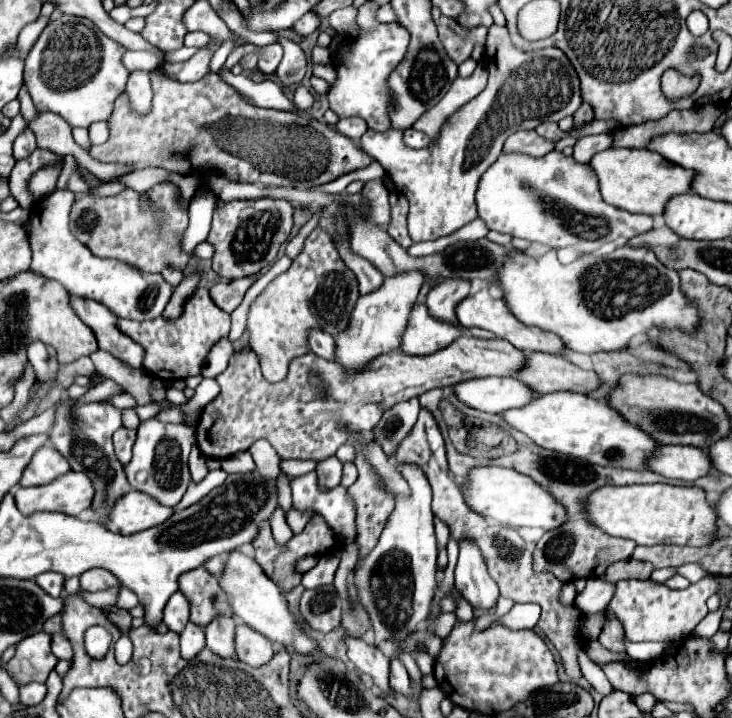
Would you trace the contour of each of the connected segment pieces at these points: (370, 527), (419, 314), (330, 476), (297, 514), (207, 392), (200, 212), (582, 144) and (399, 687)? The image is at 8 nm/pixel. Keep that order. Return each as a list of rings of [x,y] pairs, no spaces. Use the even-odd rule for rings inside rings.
[[[357,452],[355,466],[359,470],[359,478],[347,494],[355,504],[355,544],[359,548],[359,558],[365,558],[375,548],[395,508],[395,500],[389,500],[389,496],[381,496],[381,492],[377,492],[377,476],[373,476],[373,468],[365,464],[361,452]]]
[[[415,304],[405,336],[401,338],[401,350],[413,352],[415,356],[425,356],[449,346],[467,332],[469,330],[465,326],[433,318],[425,304]]]
[[[329,456],[321,462],[317,462],[317,484],[321,490],[329,490],[329,488],[335,488],[339,482],[341,482],[341,470],[343,470],[343,464],[337,460],[337,456]]]
[[[291,506],[291,510],[287,512],[287,522],[289,522],[289,526],[291,526],[291,530],[293,530],[293,534],[299,534],[303,528],[305,528],[309,519],[313,518],[313,510],[297,510],[297,508],[293,508]]]
[[[205,378],[197,388],[195,388],[195,396],[185,404],[185,406],[179,406],[185,414],[187,414],[187,422],[189,418],[193,418],[199,410],[203,410],[215,396],[219,394],[219,384],[211,378]]]
[[[209,194],[191,200],[191,204],[189,204],[189,226],[181,236],[181,248],[185,254],[191,256],[193,248],[199,242],[207,240],[207,234],[211,228],[213,208],[215,208],[215,198]]]
[[[599,134],[599,136],[585,136],[581,138],[575,148],[573,148],[573,158],[577,162],[589,162],[593,158],[593,154],[597,154],[599,150],[607,150],[611,148],[613,136],[611,134]]]
[[[393,658],[391,660],[391,678],[389,678],[389,682],[391,682],[391,688],[395,690],[395,692],[399,692],[399,694],[403,694],[405,698],[413,698],[411,694],[413,694],[413,690],[411,690],[411,680],[409,680],[409,674],[407,674],[407,670],[405,670],[405,666],[401,664],[401,660],[397,660],[397,658]]]

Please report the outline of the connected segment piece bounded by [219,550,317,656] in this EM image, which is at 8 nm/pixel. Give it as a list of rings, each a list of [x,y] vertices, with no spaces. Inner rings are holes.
[[[239,550],[229,552],[225,568],[219,574],[219,586],[229,596],[229,606],[235,618],[277,644],[285,644],[287,648],[293,646],[293,650],[301,656],[313,656],[313,652],[317,652],[317,644],[299,628],[277,584],[269,580],[265,572],[261,572],[261,566],[253,558],[241,554]]]

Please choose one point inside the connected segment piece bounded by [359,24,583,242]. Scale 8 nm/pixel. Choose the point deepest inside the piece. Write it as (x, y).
(525, 88)

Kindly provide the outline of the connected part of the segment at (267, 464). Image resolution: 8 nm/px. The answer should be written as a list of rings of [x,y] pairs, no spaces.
[[[257,440],[251,448],[249,448],[255,464],[257,464],[257,472],[267,478],[267,480],[275,480],[279,476],[279,456],[273,450],[273,446],[267,440]]]

